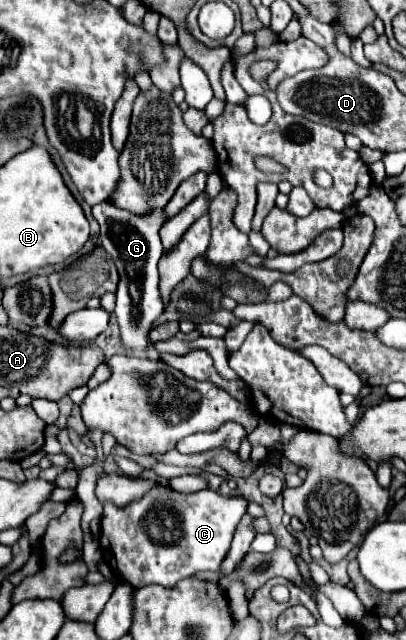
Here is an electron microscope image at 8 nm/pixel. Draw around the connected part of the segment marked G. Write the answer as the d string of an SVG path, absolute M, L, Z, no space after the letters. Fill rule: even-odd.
M99 203L93 207L93 217L101 225L101 245L107 249L107 253L111 253L121 277L115 307L121 341L131 351L143 351L147 349L147 345L151 345L149 331L153 321L163 313L157 261L163 255L159 229L167 221L167 213L165 209L151 209L151 213L137 215L127 209L119 209L113 203Z

